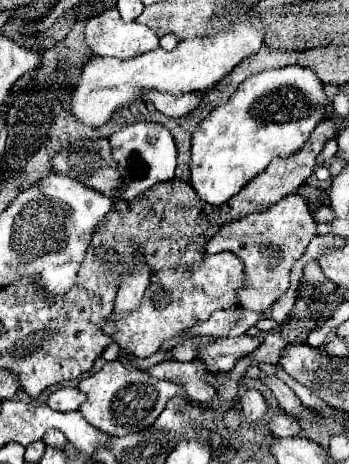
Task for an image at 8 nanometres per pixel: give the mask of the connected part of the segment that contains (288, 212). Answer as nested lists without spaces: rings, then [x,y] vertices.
[[[288,195],[274,203],[266,211],[250,213],[238,221],[222,225],[222,229],[208,241],[208,253],[230,251],[244,263],[244,287],[236,293],[238,305],[262,313],[268,309],[286,289],[290,267],[302,257],[310,239],[316,235],[316,225],[306,201],[300,195]]]

